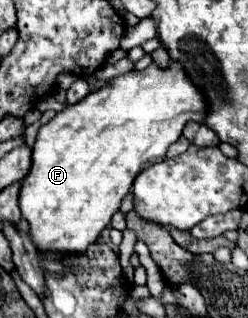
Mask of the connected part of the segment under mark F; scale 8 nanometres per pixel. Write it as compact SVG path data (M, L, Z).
M180 63L170 65L172 67L168 69L150 65L144 71L118 75L102 89L86 95L76 105L68 105L64 111L56 113L52 121L40 127L32 149L32 167L20 181L18 205L22 219L30 225L28 235L36 245L40 263L46 271L66 275L72 265L64 261L74 255L84 255L84 251L98 241L100 233L110 225L112 215L120 209L124 195L130 193L134 177L142 167L154 159L164 159L168 147L182 135L186 121L204 121L204 95L192 85Z

